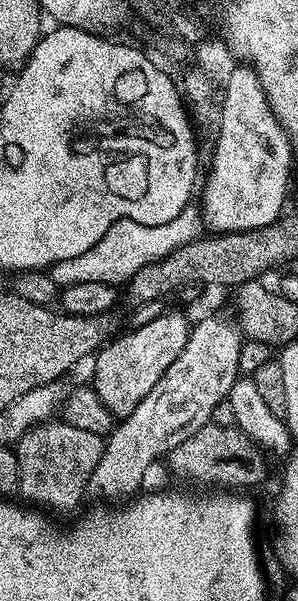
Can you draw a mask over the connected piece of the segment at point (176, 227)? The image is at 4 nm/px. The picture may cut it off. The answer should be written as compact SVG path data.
M197 206L185 207L179 218L171 218L171 222L163 222L163 226L143 226L143 222L122 218L109 227L107 234L103 234L103 238L99 238L99 242L95 242L91 250L79 254L77 258L57 260L47 274L58 286L81 282L121 286L142 270L143 266L167 258L173 251L200 237L203 232L201 228L203 229L203 213Z

